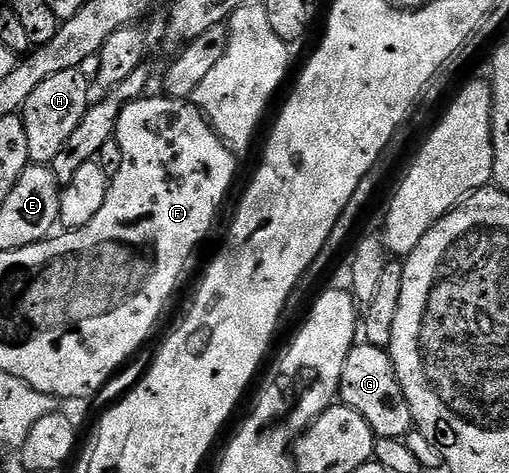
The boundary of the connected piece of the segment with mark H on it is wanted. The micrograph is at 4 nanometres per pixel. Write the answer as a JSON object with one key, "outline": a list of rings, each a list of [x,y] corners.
{"outline":[[[74,68],[61,70],[61,74],[53,74],[53,78],[45,78],[45,82],[41,82],[41,86],[29,94],[29,102],[25,102],[21,115],[29,142],[31,163],[49,166],[53,158],[57,158],[61,146],[65,146],[65,141],[71,137],[73,130],[77,130],[81,118],[85,118],[87,105],[93,100],[91,88],[93,89],[93,84],[89,77]]]}

